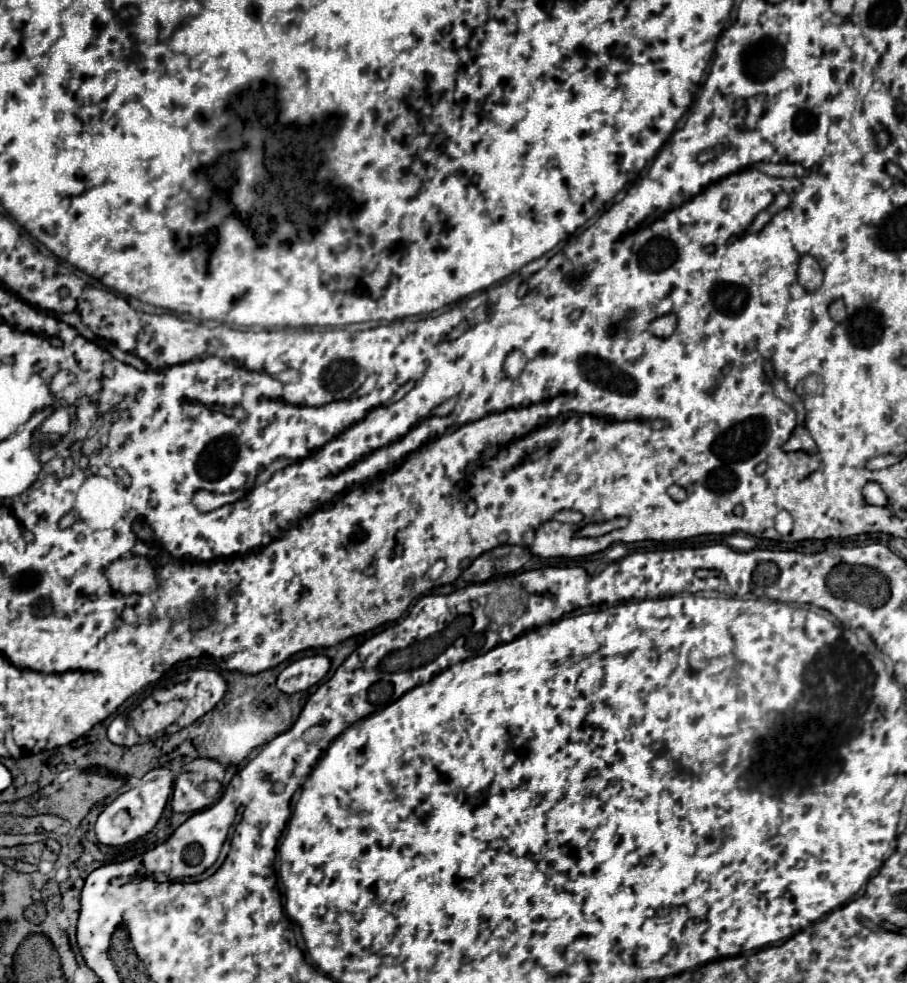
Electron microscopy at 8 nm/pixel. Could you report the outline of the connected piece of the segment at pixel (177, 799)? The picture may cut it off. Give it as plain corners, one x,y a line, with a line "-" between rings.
193,759
187,763
181,771
181,775
175,779
175,791
171,807
175,813
195,813
209,805
213,805
215,799
201,793
197,787
205,781
223,781
225,769
213,761
213,759

